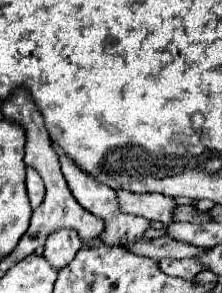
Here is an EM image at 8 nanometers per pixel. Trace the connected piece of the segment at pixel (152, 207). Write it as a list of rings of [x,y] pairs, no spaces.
[[[119,191],[119,205],[125,213],[133,213],[133,215],[141,215],[149,221],[161,221],[163,225],[173,223],[173,213],[175,213],[175,199],[159,195],[159,193],[145,193],[145,195],[137,195],[137,193],[129,193],[129,191]]]

